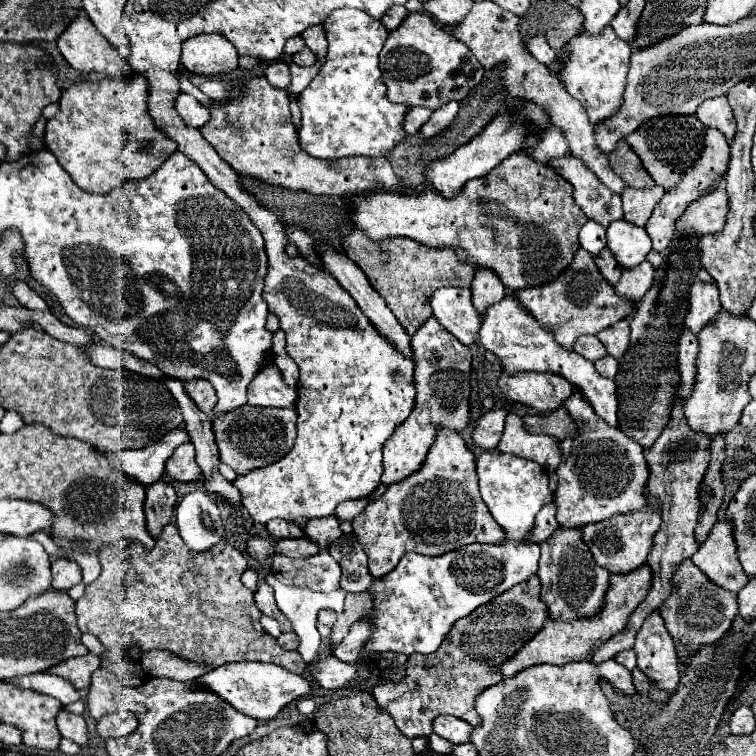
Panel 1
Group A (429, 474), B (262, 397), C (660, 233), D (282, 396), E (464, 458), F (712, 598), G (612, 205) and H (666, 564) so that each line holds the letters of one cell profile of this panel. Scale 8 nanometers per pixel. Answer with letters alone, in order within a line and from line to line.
A E
B D
C
F
G
H

